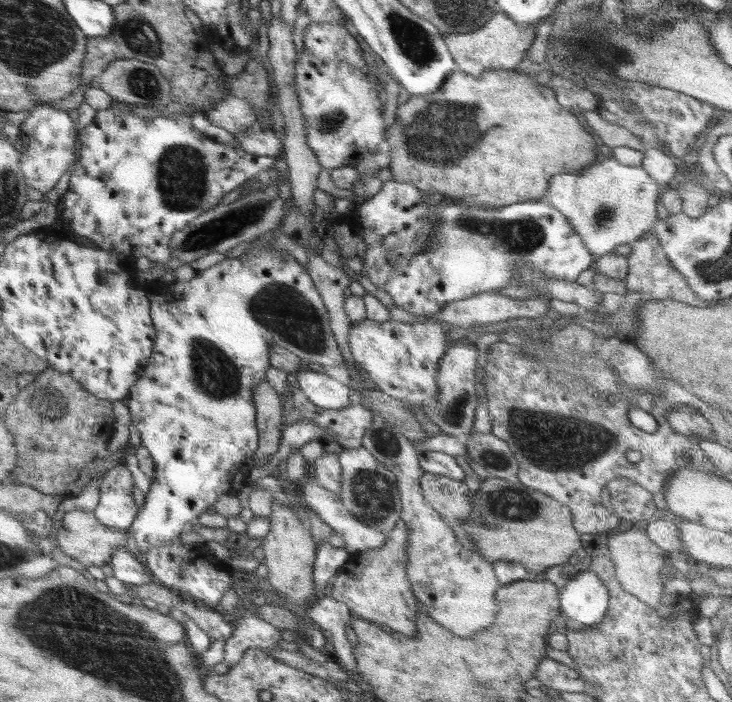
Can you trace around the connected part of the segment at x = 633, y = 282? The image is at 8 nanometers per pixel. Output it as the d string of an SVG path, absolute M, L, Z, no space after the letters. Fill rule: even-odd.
M650 230L632 242L632 250L628 259L628 274L623 279L627 292L640 292L645 300L674 300L684 304L704 307L707 302L702 302L695 292L688 286L683 274L680 274L666 256L654 230Z

